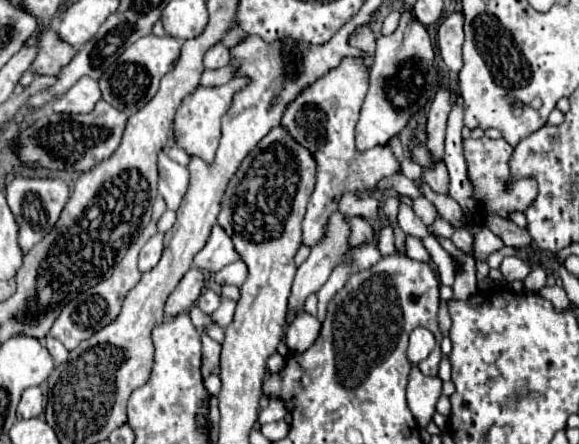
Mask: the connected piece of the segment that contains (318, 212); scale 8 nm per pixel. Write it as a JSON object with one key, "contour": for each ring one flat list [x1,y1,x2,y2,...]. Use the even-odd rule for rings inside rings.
{"contour":[[343,58,335,70,303,90,303,94,285,110,281,124,287,126,291,136,299,144,307,146,317,160,317,184,309,196,303,218,303,244,307,246,315,246,315,242,325,234,327,216,337,212,337,198,343,192,357,192,359,188,375,192,381,178,399,172,399,162,389,146,375,146,363,154,355,150,355,122,359,120,359,108,367,86,369,82,363,58]]}

